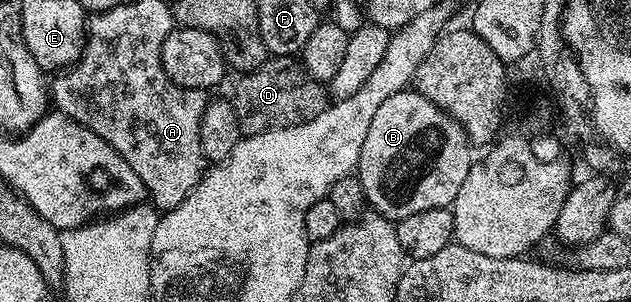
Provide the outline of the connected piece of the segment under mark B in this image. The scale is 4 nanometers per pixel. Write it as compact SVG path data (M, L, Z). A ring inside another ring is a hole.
M404 90L393 94L393 98L385 98L383 105L377 109L377 114L373 114L373 123L369 126L369 134L365 134L365 146L361 146L357 175L367 195L368 205L378 215L385 216L392 222L398 222L409 218L409 214L421 214L421 210L451 208L457 198L457 190L461 190L461 182L465 182L465 174L469 174L469 170L471 169L473 163L471 151L473 151L473 145L471 139L467 136L466 130L445 109L437 107L433 102L429 102L429 98L425 98L420 92Z

